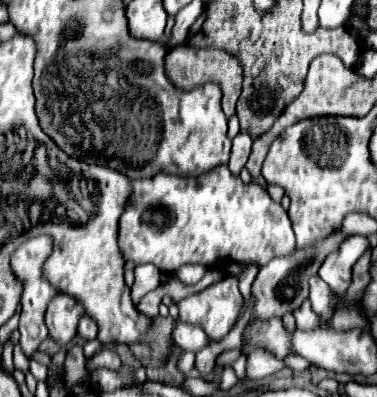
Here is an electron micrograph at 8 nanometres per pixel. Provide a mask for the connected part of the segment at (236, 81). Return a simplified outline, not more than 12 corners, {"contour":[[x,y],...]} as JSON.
{"contour":[[176,46],[166,56],[170,80],[192,90],[218,82],[230,118],[242,66],[218,48]]}

